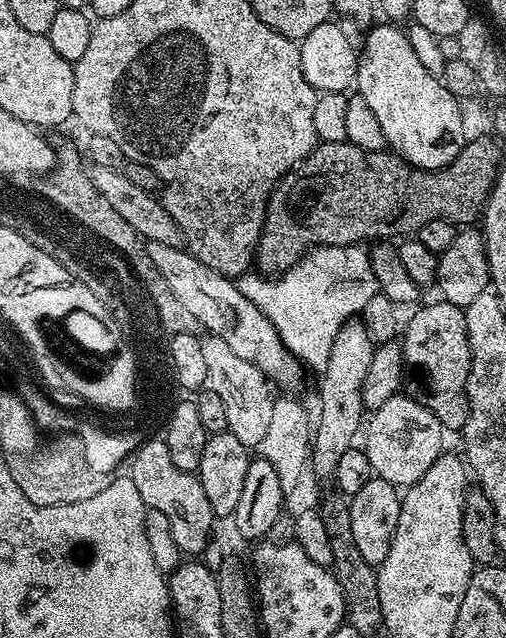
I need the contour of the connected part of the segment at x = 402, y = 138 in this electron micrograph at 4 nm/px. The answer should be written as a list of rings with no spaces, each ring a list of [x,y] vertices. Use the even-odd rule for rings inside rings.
[[[386,24],[390,26],[374,26],[371,25],[370,31],[366,34],[366,43],[360,46],[360,53],[358,56],[358,77],[356,79],[356,92],[357,94],[368,103],[368,108],[372,108],[372,112],[376,115],[376,120],[380,124],[380,128],[384,128],[384,136],[386,137],[386,145],[389,147],[393,153],[397,154],[398,157],[405,160],[405,162],[410,162],[414,166],[419,166],[421,170],[439,170],[442,166],[447,166],[447,164],[452,161],[453,158],[459,152],[462,151],[463,146],[466,145],[468,141],[468,133],[466,134],[466,126],[462,123],[462,110],[460,107],[459,99],[452,96],[452,92],[448,92],[448,88],[444,88],[441,77],[437,73],[434,74],[429,70],[428,67],[422,63],[422,58],[420,55],[414,51],[414,46],[412,43],[406,39],[406,34],[402,30],[397,30],[397,25]]]

